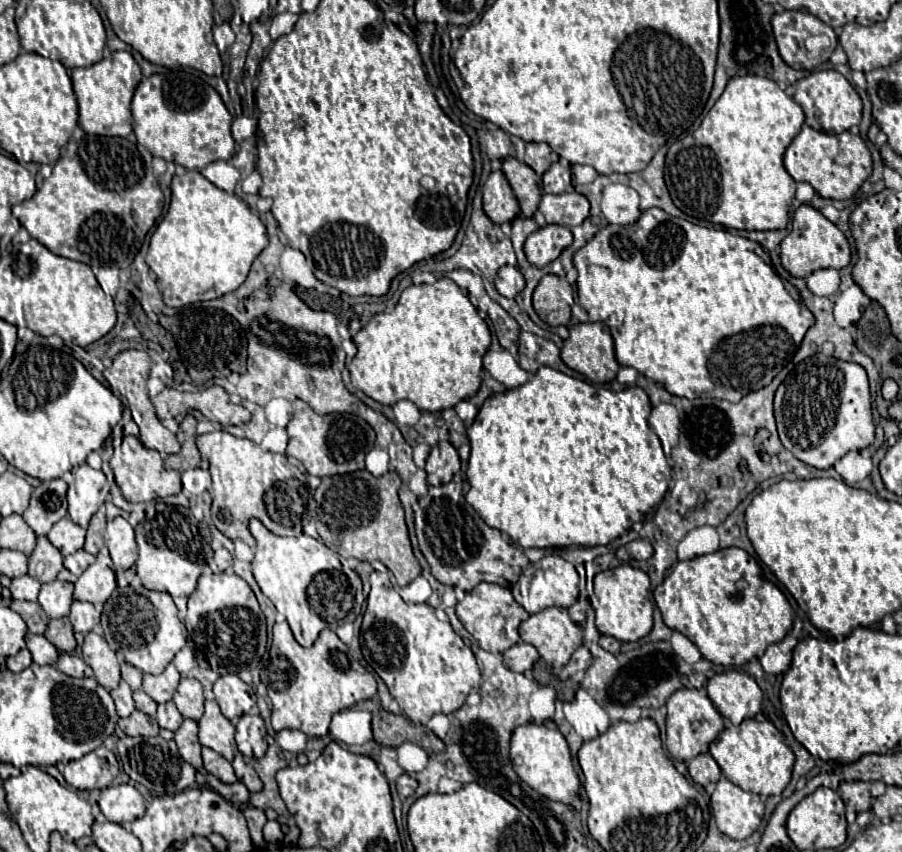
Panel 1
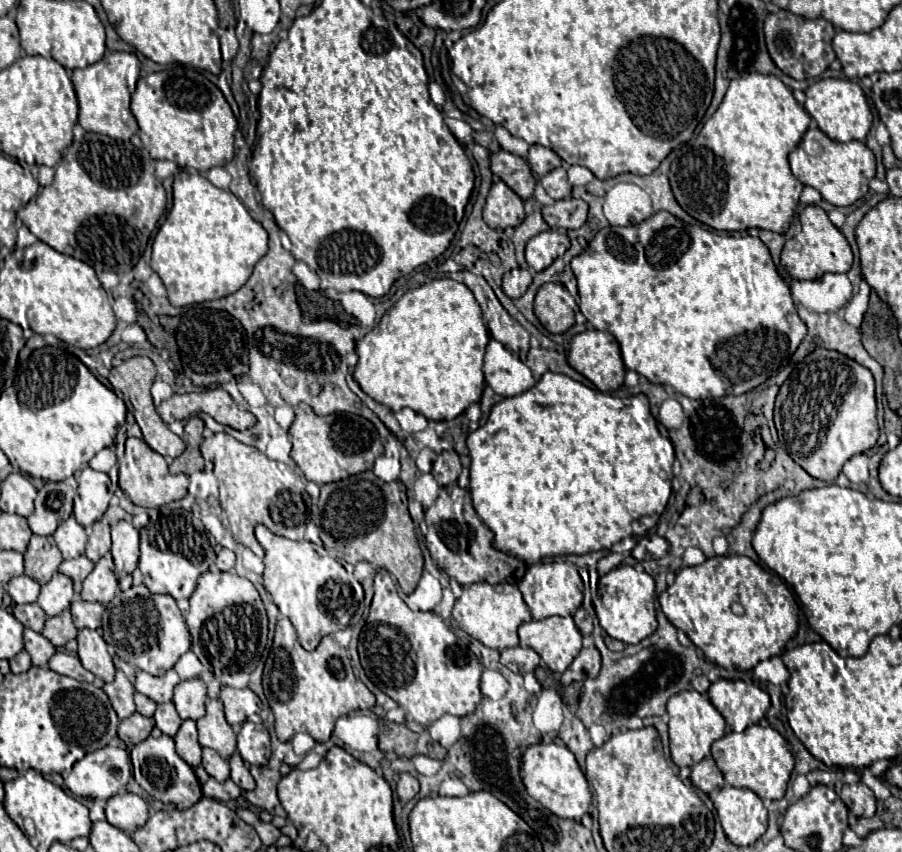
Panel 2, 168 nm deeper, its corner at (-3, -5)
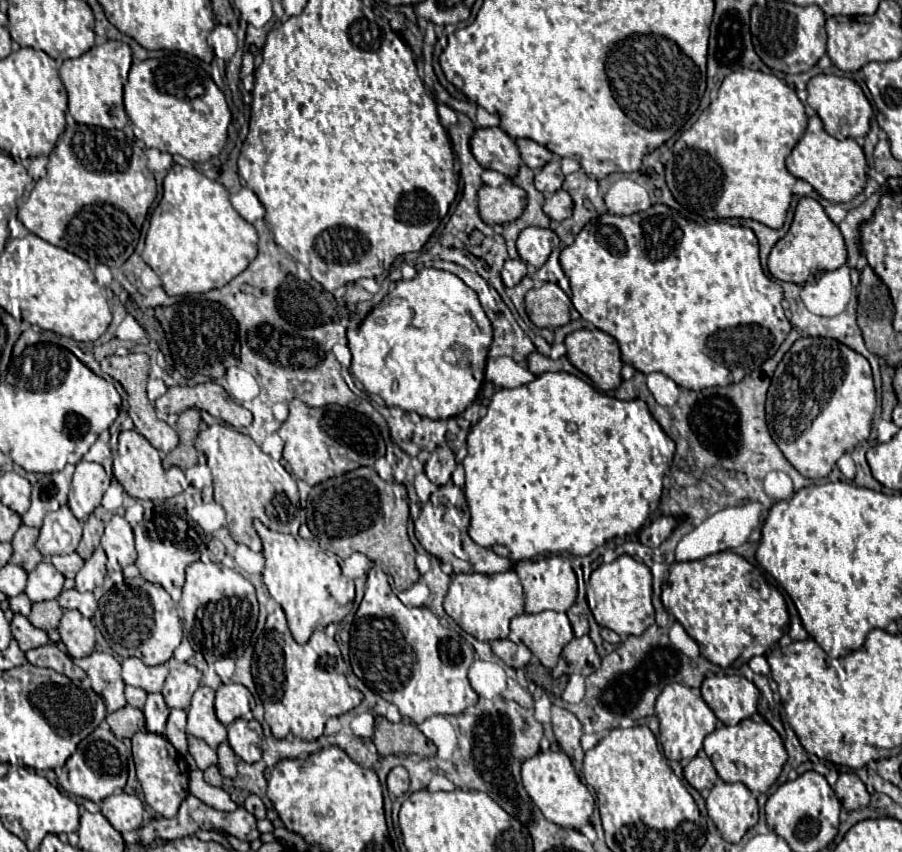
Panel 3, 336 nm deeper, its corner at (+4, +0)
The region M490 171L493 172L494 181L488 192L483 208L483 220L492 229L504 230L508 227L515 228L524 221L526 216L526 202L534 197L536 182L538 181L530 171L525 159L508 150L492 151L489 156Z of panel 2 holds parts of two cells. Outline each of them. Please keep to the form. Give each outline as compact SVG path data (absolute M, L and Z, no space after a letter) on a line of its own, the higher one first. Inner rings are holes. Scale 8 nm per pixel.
M504 149L492 151L489 159L490 171L493 172L494 178L503 180L522 201L532 200L538 180L525 159Z
M494 178L488 196L484 199L483 220L492 229L515 228L524 221L526 202L503 180Z

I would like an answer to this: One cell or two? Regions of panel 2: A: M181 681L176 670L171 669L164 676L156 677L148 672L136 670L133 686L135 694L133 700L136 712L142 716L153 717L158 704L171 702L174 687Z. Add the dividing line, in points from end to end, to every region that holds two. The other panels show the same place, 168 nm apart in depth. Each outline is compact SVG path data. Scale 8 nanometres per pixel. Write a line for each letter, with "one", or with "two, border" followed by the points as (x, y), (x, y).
A: two, border (135, 691), (147, 695), (156, 705)

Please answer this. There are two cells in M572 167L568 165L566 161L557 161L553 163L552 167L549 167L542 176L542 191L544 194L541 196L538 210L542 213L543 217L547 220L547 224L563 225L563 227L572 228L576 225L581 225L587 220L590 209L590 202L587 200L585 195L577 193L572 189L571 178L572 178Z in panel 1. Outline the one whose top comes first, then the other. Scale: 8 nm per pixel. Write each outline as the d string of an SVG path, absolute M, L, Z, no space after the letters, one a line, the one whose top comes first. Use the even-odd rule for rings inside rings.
M557 161L542 176L544 194L558 194L572 190L572 167L566 161Z
M572 189L558 194L543 194L538 210L547 224L572 228L587 220L589 206L586 196Z

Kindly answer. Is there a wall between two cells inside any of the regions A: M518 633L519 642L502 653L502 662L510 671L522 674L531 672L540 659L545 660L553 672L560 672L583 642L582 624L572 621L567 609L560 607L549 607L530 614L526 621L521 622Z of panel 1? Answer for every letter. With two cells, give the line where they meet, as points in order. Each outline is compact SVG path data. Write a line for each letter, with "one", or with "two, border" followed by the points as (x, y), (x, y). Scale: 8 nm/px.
A: two, border (520, 640), (528, 642), (541, 658)

